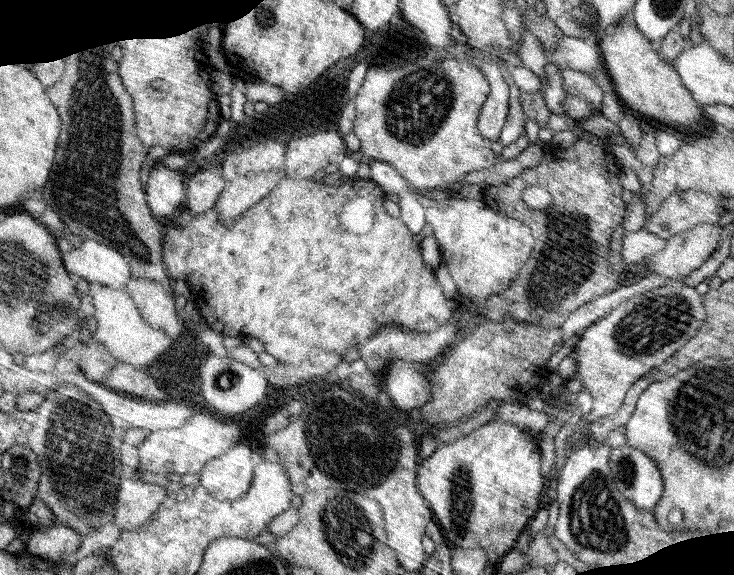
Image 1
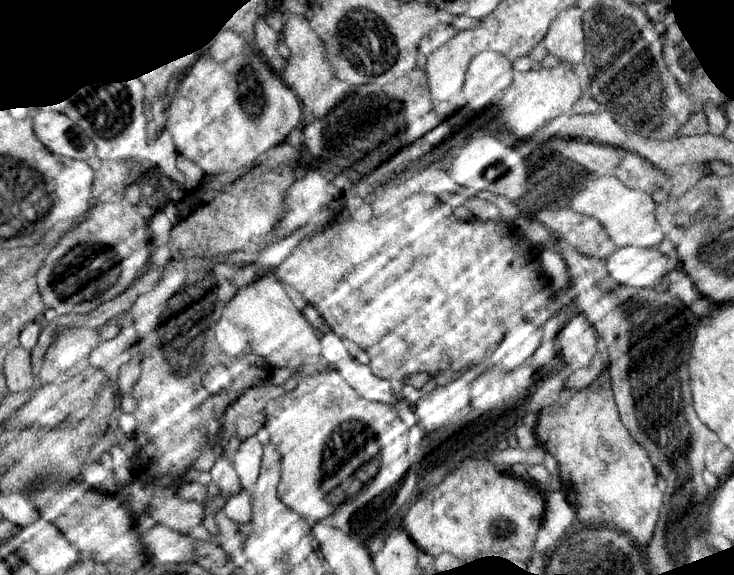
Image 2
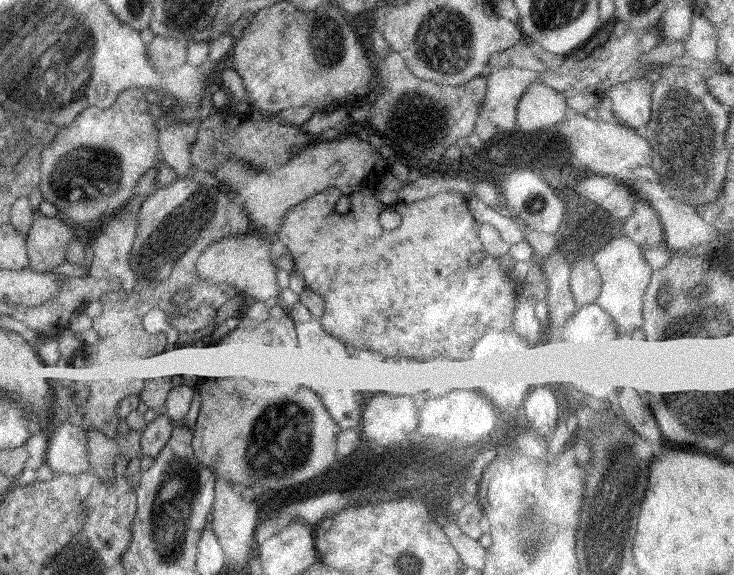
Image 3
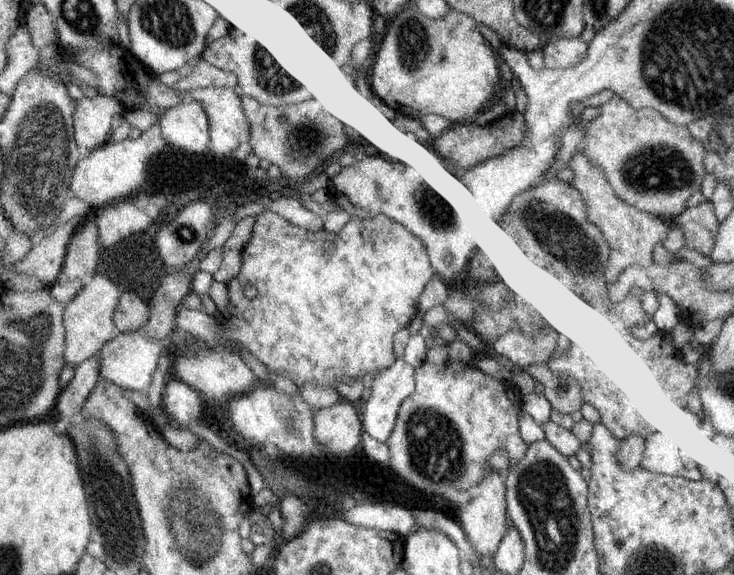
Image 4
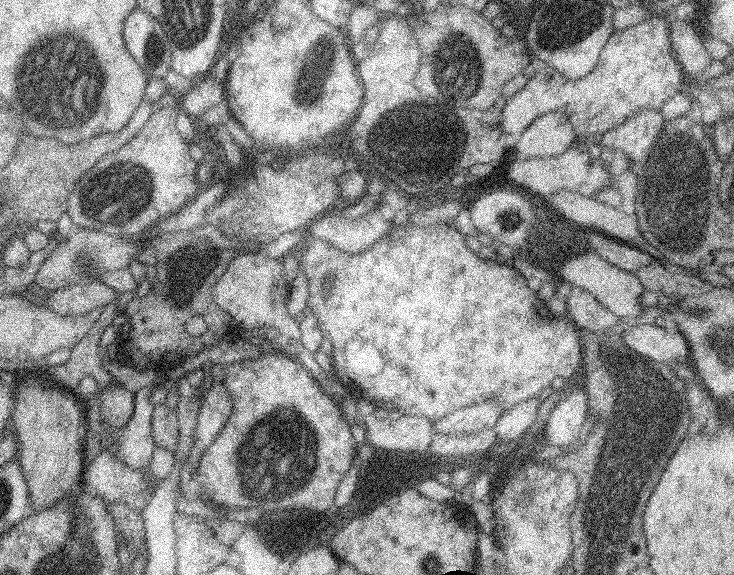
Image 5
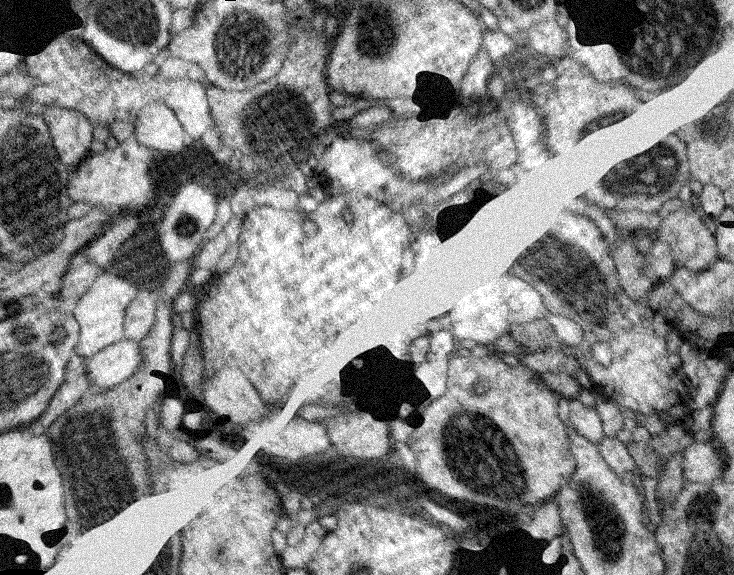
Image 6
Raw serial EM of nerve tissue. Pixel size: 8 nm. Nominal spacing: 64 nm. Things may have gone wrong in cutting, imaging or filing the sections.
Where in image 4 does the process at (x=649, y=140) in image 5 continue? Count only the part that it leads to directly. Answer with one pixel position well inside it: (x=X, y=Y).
(x=92, y=119)

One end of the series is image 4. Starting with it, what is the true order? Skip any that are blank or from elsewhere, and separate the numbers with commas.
4, 3, 6, 2, 1, 5

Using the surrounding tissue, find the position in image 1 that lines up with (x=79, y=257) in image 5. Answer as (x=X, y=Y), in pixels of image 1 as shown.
(x=680, y=258)

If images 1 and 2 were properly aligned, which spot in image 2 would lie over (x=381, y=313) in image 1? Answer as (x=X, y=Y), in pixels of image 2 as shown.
(x=344, y=258)

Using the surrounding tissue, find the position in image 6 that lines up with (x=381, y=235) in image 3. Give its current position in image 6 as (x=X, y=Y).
(x=319, y=247)

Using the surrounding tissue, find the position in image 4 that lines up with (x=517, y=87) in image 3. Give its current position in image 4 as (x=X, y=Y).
(x=207, y=108)

